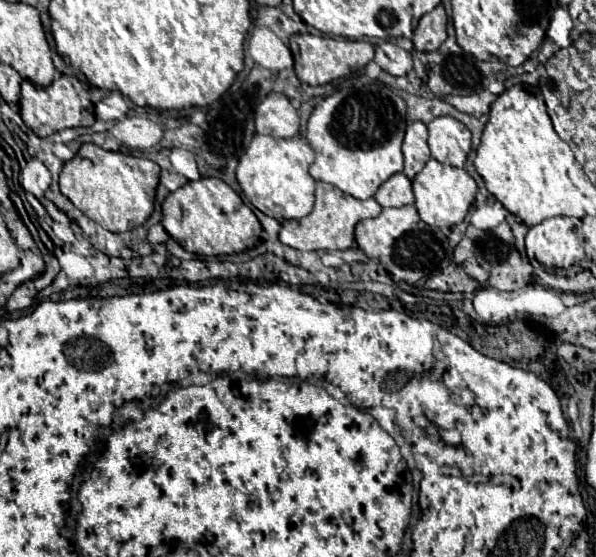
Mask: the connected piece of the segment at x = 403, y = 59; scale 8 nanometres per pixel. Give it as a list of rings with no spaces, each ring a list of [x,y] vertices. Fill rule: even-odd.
[[[383,42],[375,46],[375,58],[373,58],[385,72],[393,76],[405,76],[413,68],[411,54],[399,48],[393,42]]]

